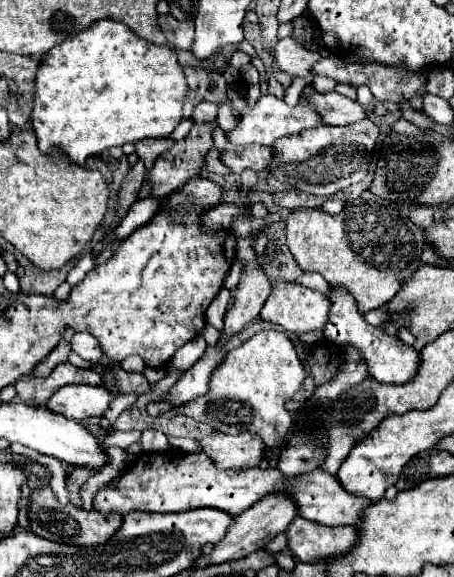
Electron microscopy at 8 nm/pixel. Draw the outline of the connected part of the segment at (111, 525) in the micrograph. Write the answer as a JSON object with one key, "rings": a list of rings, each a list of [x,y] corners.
{"rings":[[[51,487],[43,489],[41,493],[33,493],[27,501],[27,519],[31,525],[31,531],[39,537],[77,545],[77,547],[89,547],[89,545],[101,545],[105,543],[119,527],[121,527],[121,515],[119,513],[99,513],[97,509],[77,509],[73,503],[59,503]]]}

